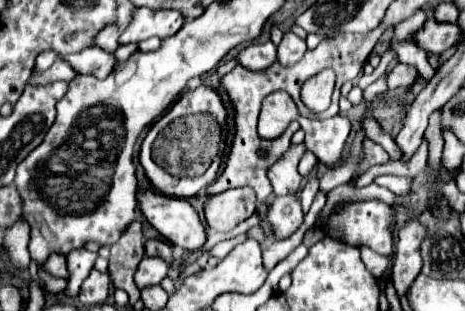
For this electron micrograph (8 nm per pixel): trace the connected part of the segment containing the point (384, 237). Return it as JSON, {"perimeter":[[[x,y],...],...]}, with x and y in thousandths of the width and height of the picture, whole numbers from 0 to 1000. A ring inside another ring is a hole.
{"perimeter":[[[809,643],[804,650],[761,650],[740,682],[718,688],[710,701],[710,727],[723,733],[723,746],[731,746],[748,785],[761,785],[761,791],[787,785],[800,804],[809,804],[813,817],[834,823],[843,810],[843,785],[847,785],[847,733],[839,733],[847,701],[852,701],[852,682],[834,656],[822,656]]]}

